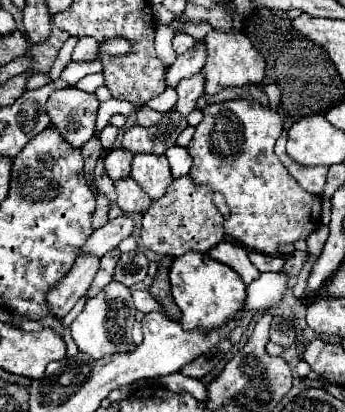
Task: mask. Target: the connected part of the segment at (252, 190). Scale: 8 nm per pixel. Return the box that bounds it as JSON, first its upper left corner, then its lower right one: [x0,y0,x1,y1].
[187,100,321,254]

